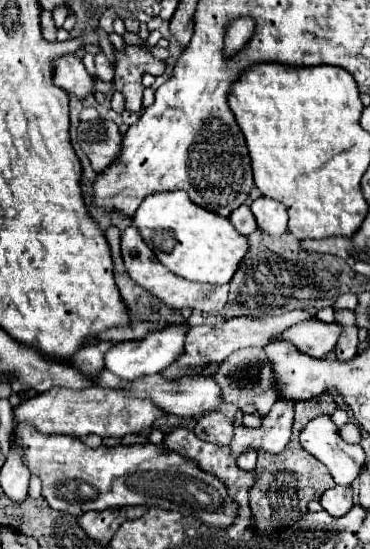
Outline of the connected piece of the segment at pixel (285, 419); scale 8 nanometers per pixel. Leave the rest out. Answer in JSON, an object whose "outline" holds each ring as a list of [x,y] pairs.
{"outline":[[[279,399],[271,413],[263,419],[263,425],[259,429],[247,429],[235,423],[235,437],[231,447],[233,457],[237,459],[243,451],[249,449],[267,449],[273,453],[281,453],[289,439],[291,439],[291,427],[293,427],[293,401]]]}

